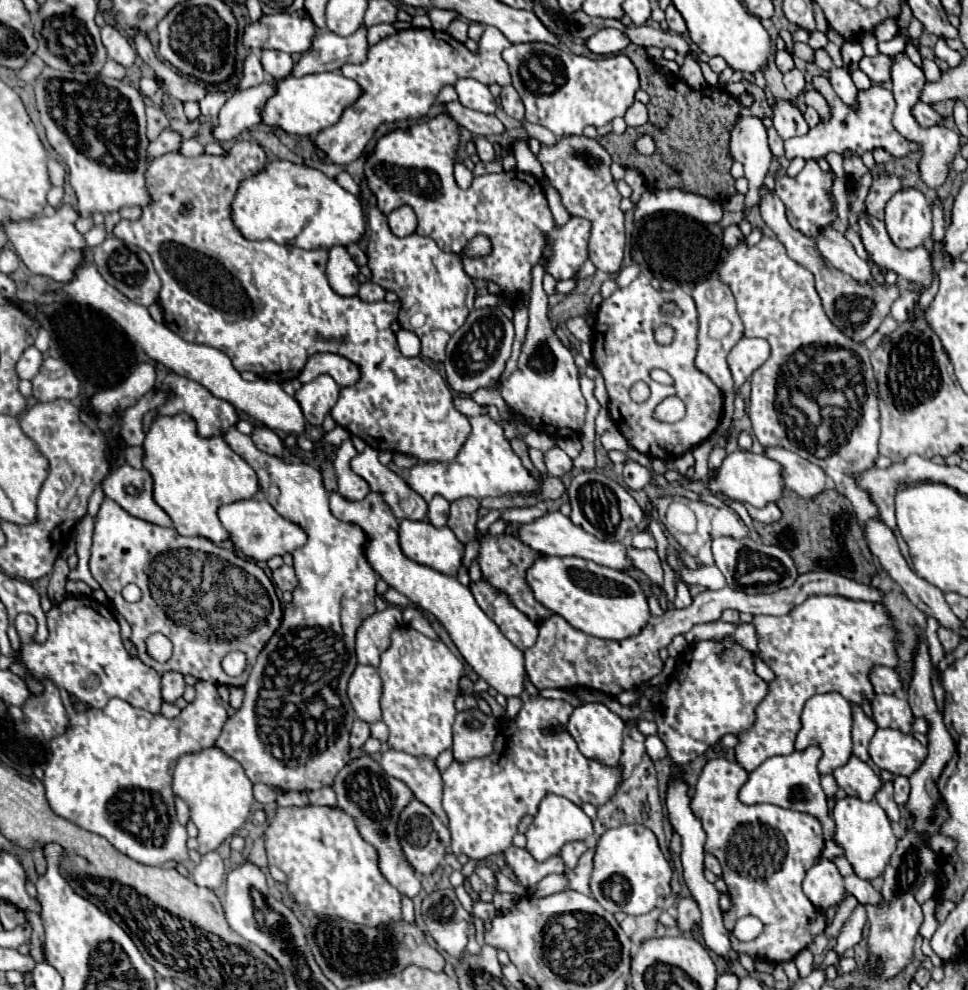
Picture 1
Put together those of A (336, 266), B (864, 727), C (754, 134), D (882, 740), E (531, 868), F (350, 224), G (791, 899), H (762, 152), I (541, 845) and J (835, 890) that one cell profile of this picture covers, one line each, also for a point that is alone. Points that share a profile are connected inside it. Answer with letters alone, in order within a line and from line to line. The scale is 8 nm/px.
A
B
C H
D
E
F
G
I
J

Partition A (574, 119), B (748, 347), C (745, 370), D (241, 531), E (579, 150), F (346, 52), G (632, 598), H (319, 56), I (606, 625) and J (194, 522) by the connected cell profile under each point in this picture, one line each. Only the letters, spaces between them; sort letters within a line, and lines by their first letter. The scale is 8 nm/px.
A
B C
D
E
F H
G I
J

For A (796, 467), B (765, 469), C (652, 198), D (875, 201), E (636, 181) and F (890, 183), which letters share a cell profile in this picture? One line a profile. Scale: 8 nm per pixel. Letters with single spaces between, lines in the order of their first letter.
A
B
C
D F
E

